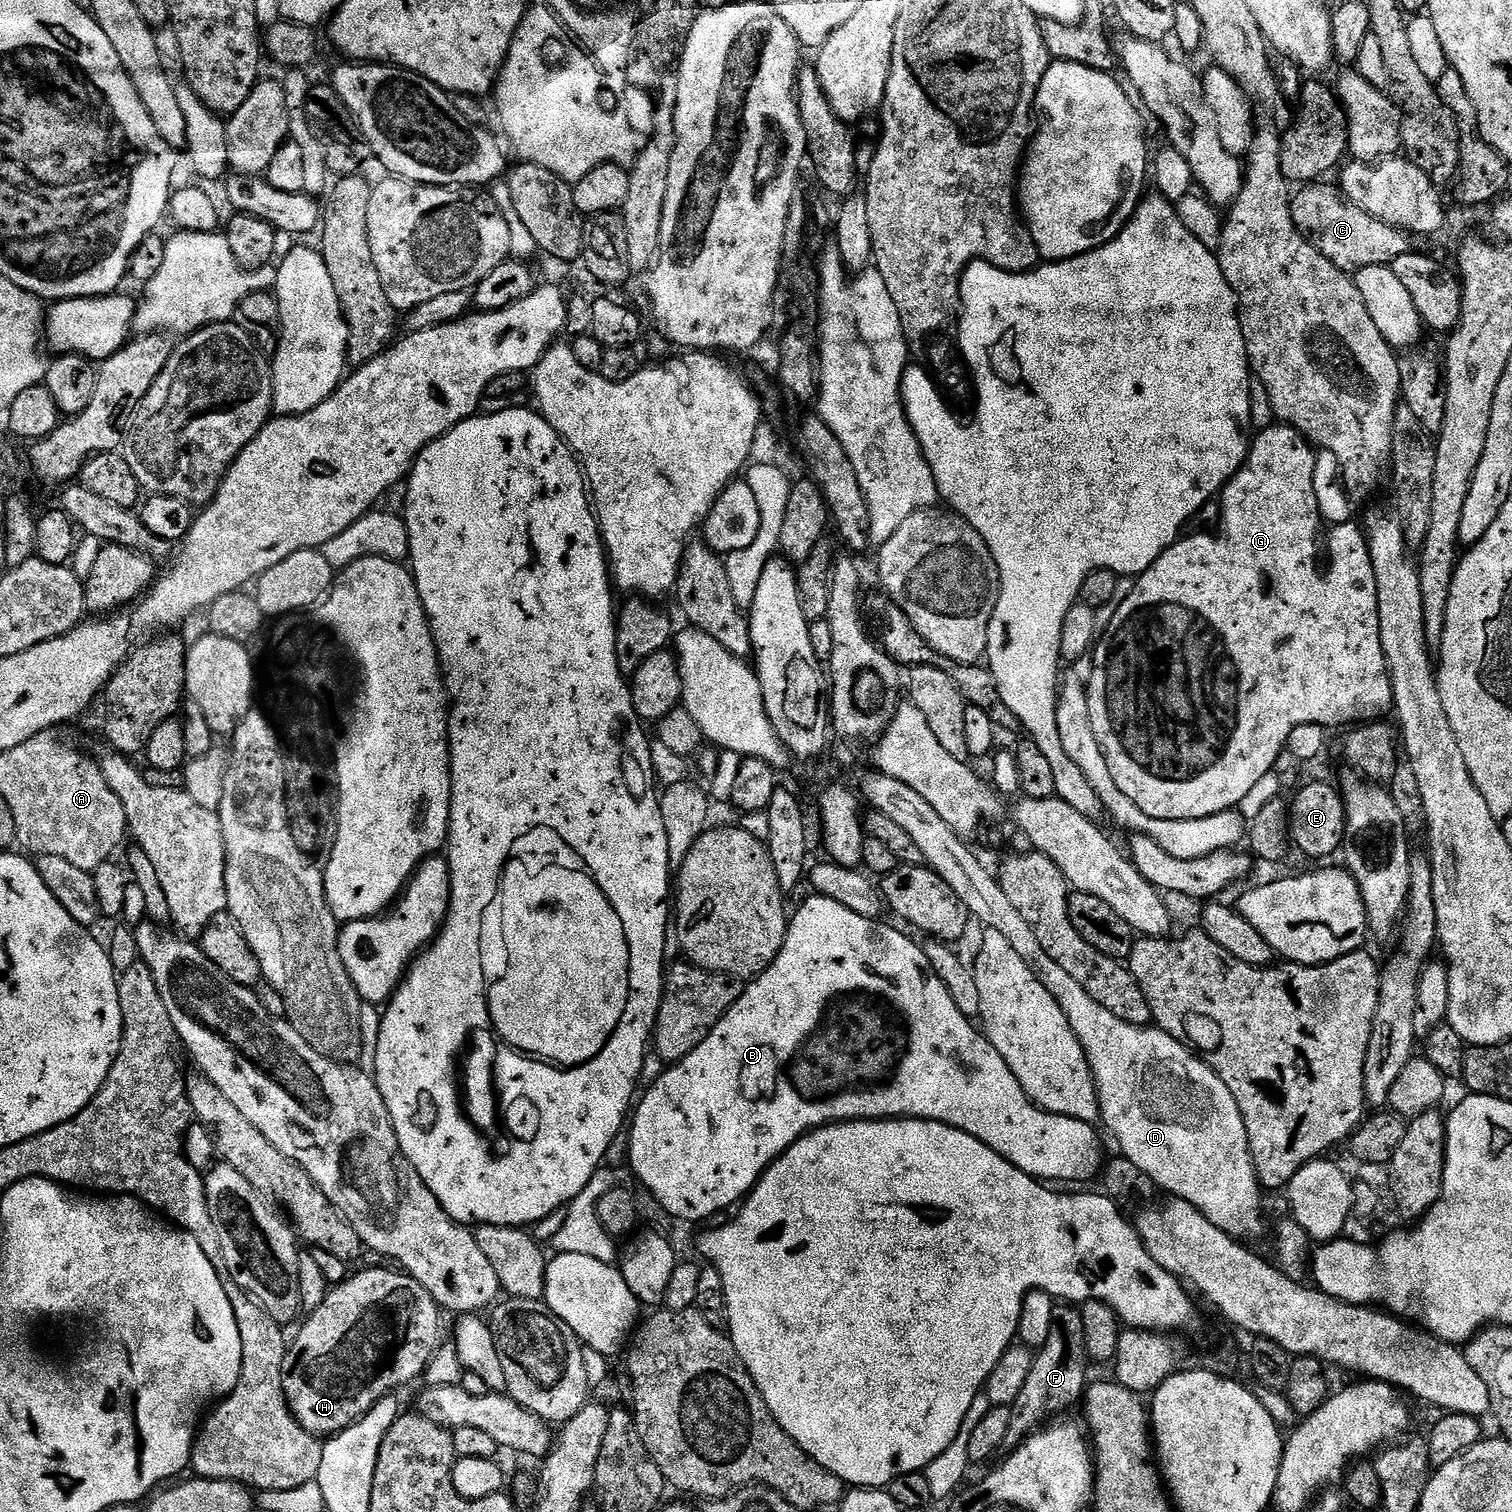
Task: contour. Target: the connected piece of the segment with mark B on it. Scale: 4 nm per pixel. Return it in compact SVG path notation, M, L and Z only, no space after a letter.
M815 894L809 897L797 912L791 913L788 933L778 958L774 958L771 966L745 987L736 1005L721 1018L718 1026L714 1026L712 1033L685 1060L675 1061L671 1066L665 1067L654 1086L647 1089L643 1093L644 1097L641 1095L635 1105L634 1115L630 1120L632 1133L628 1136L628 1160L632 1163L632 1172L640 1179L639 1183L648 1188L654 1198L662 1202L662 1206L666 1206L673 1218L677 1221L708 1220L711 1216L726 1211L731 1204L739 1205L756 1187L756 1182L763 1176L764 1171L794 1141L808 1135L814 1128L850 1120L937 1120L978 1138L986 1146L990 1146L990 1150L1009 1160L1015 1168L1041 1182L1092 1180L1101 1175L1105 1156L1100 1149L1100 1136L1095 1132L1097 1129L1069 1116L1045 1112L1028 1099L1018 1078L1014 1078L1010 1066L1006 1066L1002 1054L998 1054L998 1050L994 1050L983 1031L958 1010L950 996L950 990L930 970L925 949L917 941L898 933L891 923L862 918L862 914L846 910L846 906L841 906L832 898Z

